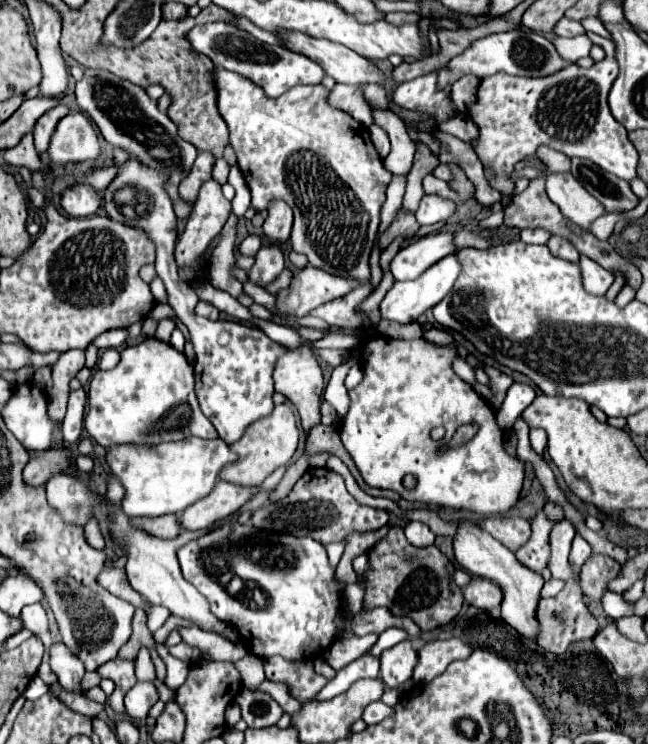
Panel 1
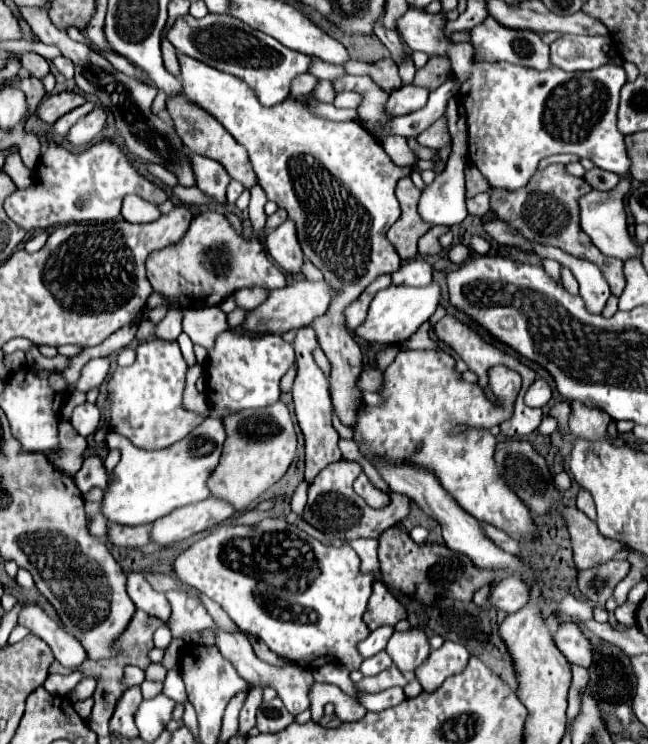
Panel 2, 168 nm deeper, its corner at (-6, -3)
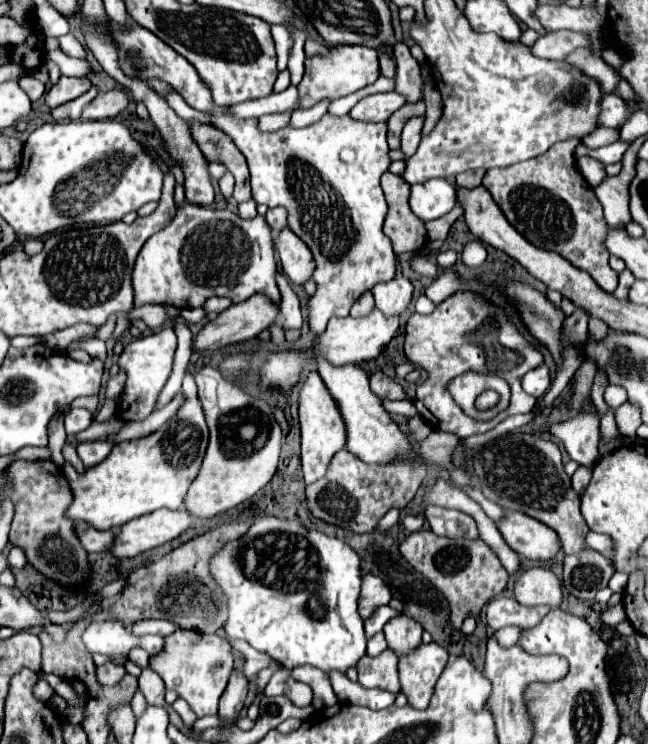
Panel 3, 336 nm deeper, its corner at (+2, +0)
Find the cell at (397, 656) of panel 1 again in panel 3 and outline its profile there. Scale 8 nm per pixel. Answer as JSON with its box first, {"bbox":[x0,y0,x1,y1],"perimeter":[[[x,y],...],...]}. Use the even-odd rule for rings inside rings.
{"bbox":[383,614,423,656],"perimeter":[[[405,614],[391,618],[385,624],[383,632],[385,632],[387,648],[393,650],[397,656],[407,656],[409,652],[413,652],[415,648],[421,646],[423,626],[419,626],[419,622],[415,622],[413,618],[409,618]]]}

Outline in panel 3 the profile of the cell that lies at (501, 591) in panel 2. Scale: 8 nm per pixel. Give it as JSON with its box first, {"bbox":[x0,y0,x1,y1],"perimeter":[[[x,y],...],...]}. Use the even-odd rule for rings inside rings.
{"bbox":[513,568,561,608],"perimeter":[[[527,568],[523,570],[515,584],[513,584],[513,596],[523,606],[539,606],[547,604],[551,608],[561,604],[561,584],[559,578],[547,570],[547,568]]]}

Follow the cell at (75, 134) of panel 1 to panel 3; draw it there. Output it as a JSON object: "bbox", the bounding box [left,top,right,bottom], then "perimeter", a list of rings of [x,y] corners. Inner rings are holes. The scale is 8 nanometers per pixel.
{"bbox":[81,90,127,120],"perimeter":[[[109,90],[97,94],[97,98],[83,108],[81,120],[107,120],[115,118],[121,110],[127,108],[127,96],[119,90]]]}

